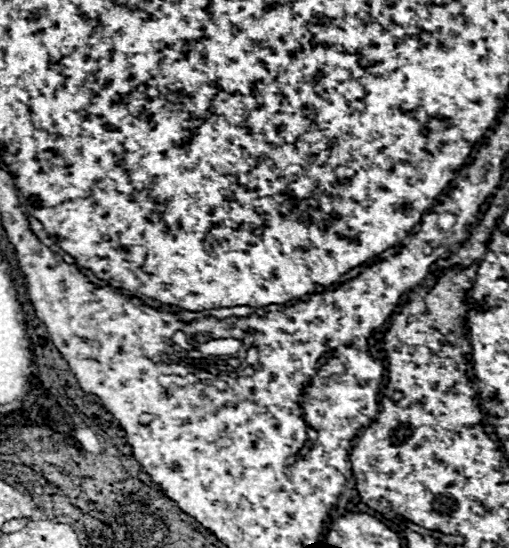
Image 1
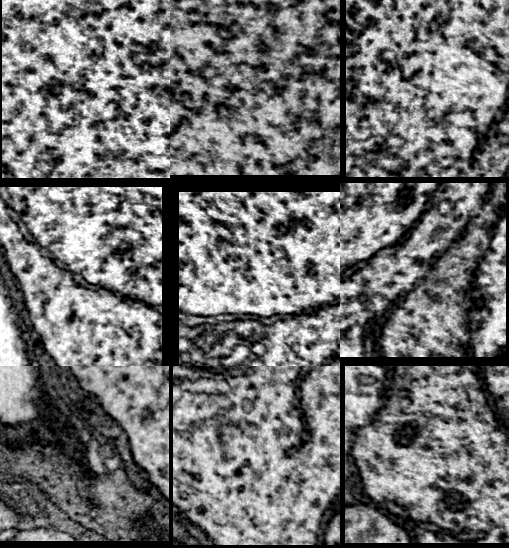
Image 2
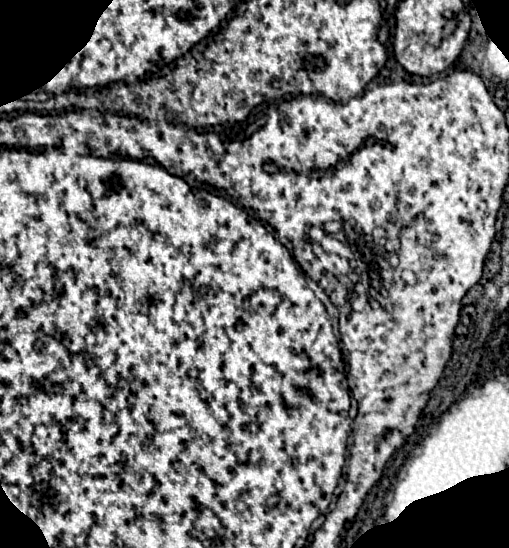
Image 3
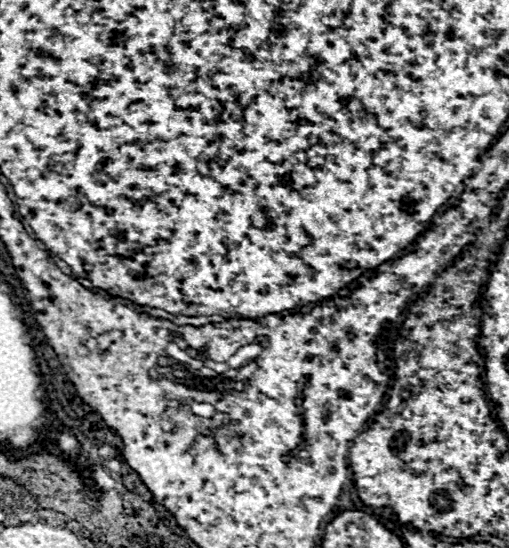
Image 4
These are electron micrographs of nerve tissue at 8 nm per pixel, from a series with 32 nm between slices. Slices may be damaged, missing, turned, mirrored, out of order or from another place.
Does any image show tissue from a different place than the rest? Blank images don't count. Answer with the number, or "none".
none

